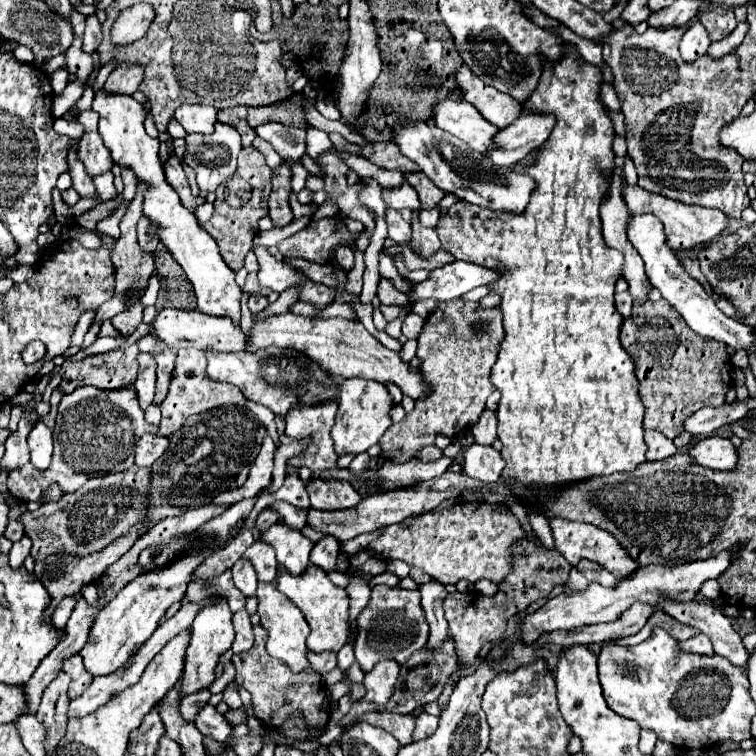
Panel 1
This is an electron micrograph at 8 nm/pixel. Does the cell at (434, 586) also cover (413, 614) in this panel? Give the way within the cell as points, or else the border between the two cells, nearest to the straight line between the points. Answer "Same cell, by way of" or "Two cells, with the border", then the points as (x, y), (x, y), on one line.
Two cells, with the border (418, 590), (420, 591), (421, 605), (423, 611), (425, 612), (427, 623), (430, 627), (427, 645)

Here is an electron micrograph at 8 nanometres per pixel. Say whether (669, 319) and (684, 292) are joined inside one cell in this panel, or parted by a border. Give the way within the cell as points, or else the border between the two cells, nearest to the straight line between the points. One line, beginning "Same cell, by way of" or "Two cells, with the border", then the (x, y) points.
Two cells, with the border (659, 297), (665, 299), (671, 307), (674, 307), (679, 312), (679, 315), (683, 317), (684, 322), (696, 334), (702, 335), (704, 338), (720, 341)

